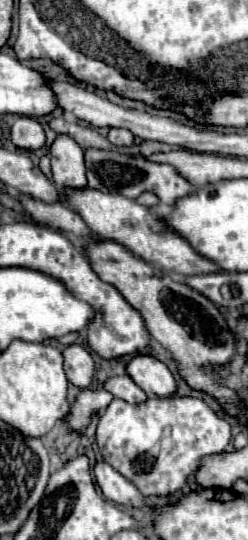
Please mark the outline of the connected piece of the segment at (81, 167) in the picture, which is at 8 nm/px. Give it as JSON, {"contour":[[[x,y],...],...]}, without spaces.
{"contour":[[[57,134],[55,142],[49,148],[53,180],[59,188],[85,188],[85,160],[83,148],[67,134]]]}

